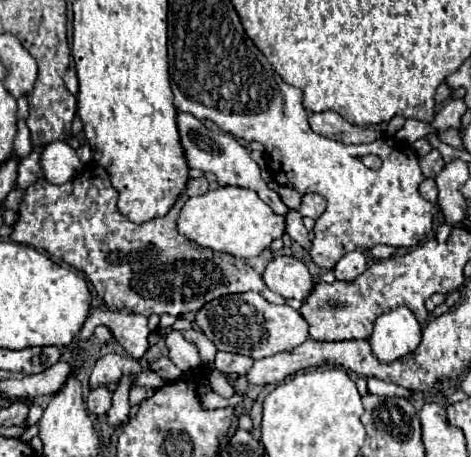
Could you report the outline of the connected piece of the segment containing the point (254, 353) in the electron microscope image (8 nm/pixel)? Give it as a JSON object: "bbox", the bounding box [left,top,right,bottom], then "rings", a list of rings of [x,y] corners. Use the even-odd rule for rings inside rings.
{"bbox":[195,293,309,359],"rings":[[[259,293],[223,295],[203,305],[197,311],[195,325],[213,341],[219,351],[241,353],[253,359],[263,359],[281,351],[291,351],[309,339],[307,323],[297,309],[289,305],[273,305]]]}

